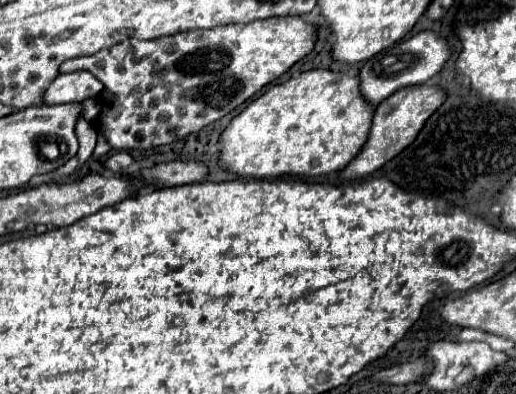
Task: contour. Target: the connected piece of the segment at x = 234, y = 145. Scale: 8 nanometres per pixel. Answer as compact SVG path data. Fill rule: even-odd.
M313 69L269 87L221 135L221 163L243 177L329 175L343 171L367 141L375 107L365 103L357 77Z

